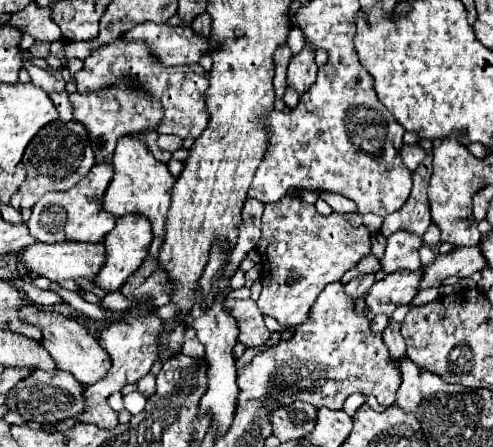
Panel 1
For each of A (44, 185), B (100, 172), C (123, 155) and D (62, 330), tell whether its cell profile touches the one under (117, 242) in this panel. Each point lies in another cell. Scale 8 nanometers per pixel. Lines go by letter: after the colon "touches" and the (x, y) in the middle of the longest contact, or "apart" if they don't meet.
A: apart
B: touches (112, 229)
C: touches (142, 216)
D: apart

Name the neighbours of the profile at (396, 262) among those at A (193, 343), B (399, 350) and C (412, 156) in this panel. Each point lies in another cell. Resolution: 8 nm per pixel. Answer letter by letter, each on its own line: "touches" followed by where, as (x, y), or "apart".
A: apart
B: apart
C: apart

